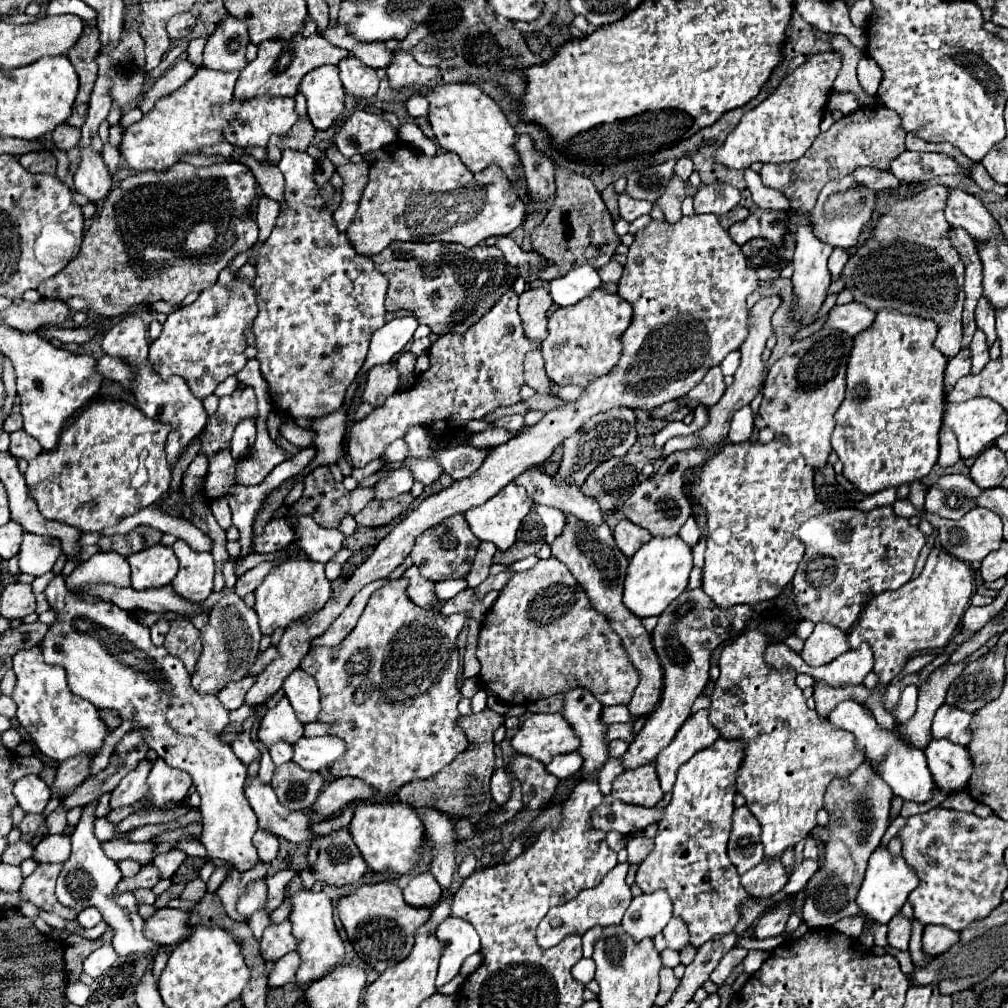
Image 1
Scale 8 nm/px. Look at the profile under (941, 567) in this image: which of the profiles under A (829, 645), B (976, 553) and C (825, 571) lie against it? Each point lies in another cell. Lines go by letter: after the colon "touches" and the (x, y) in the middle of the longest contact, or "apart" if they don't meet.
A: touches (847, 641)
B: touches (951, 554)
C: touches (887, 590)

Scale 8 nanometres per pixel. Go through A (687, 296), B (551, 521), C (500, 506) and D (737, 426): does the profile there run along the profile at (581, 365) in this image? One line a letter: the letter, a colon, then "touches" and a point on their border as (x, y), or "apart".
A: touches (620, 339)
B: apart
C: apart
D: apart

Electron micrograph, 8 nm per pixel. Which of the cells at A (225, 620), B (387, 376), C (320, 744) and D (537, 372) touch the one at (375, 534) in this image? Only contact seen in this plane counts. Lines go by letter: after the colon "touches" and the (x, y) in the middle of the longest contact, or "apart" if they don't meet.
A: apart
B: apart
C: apart
D: apart

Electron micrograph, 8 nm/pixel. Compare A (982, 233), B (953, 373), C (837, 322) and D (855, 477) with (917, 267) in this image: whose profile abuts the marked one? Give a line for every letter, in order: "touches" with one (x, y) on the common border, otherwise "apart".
A: touches (944, 210)
B: touches (955, 354)
C: touches (864, 305)
D: touches (921, 317)

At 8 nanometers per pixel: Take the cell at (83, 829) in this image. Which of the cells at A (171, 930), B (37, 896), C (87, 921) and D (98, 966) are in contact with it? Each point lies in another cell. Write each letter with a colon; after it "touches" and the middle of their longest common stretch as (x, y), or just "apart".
A: touches (147, 936)
B: touches (57, 896)
C: touches (95, 907)
D: touches (115, 950)

